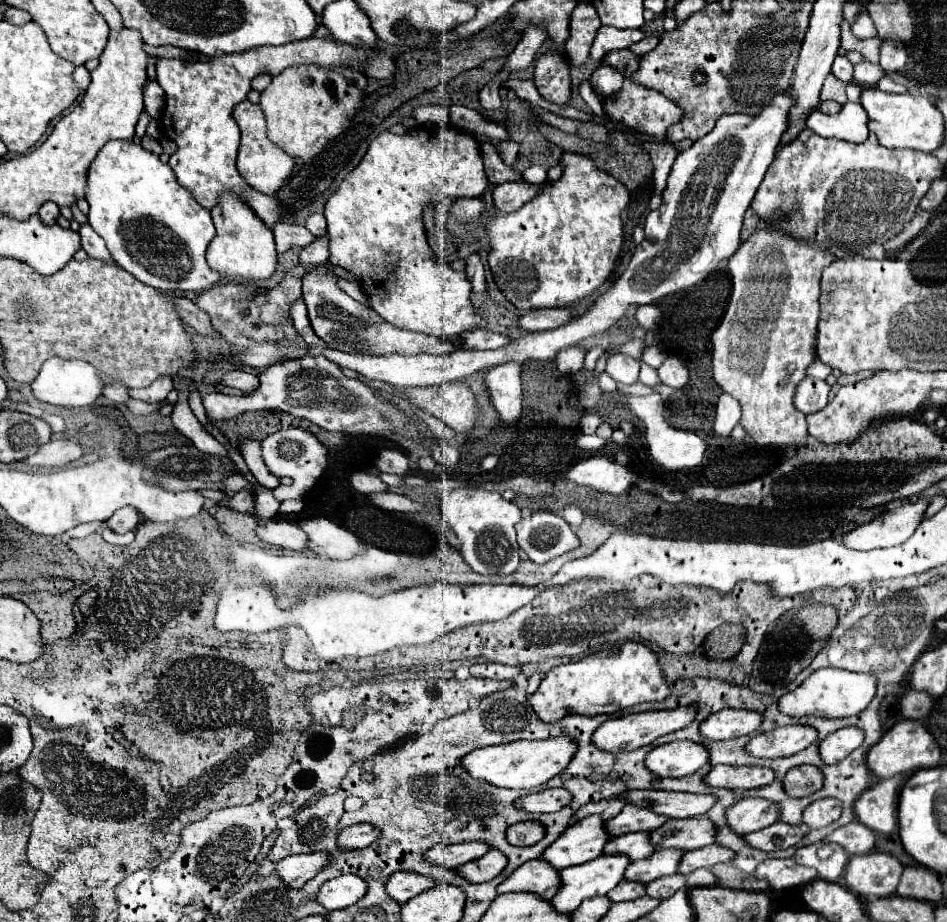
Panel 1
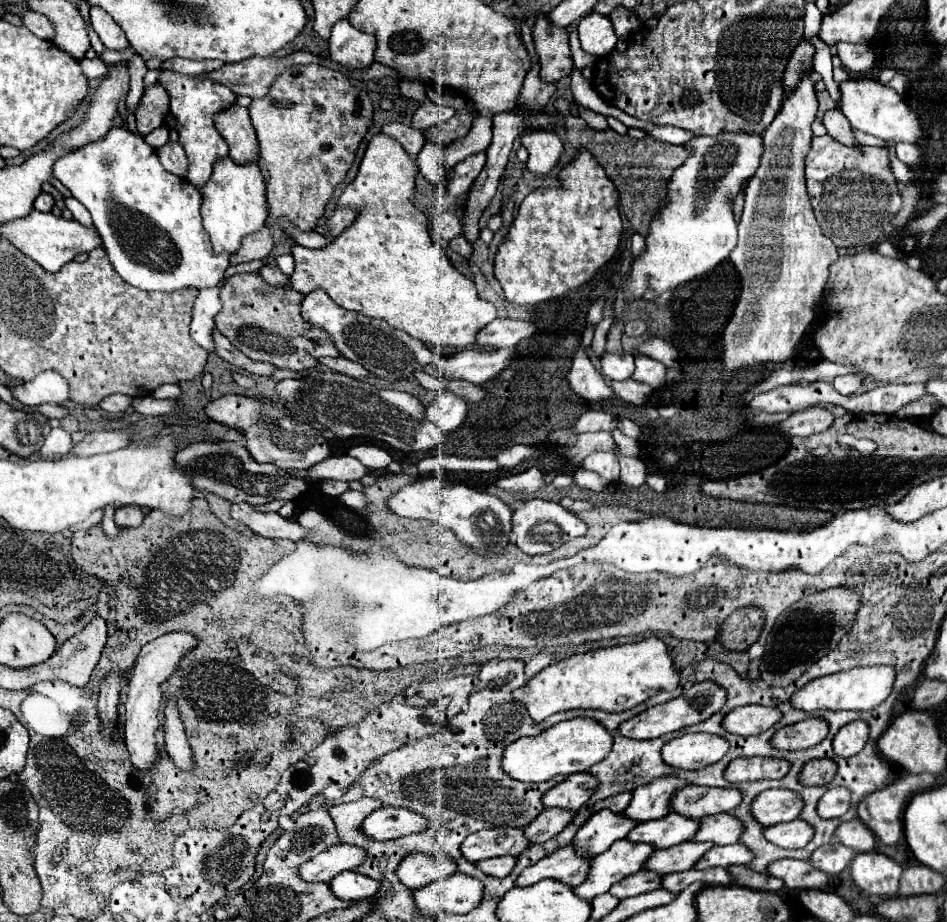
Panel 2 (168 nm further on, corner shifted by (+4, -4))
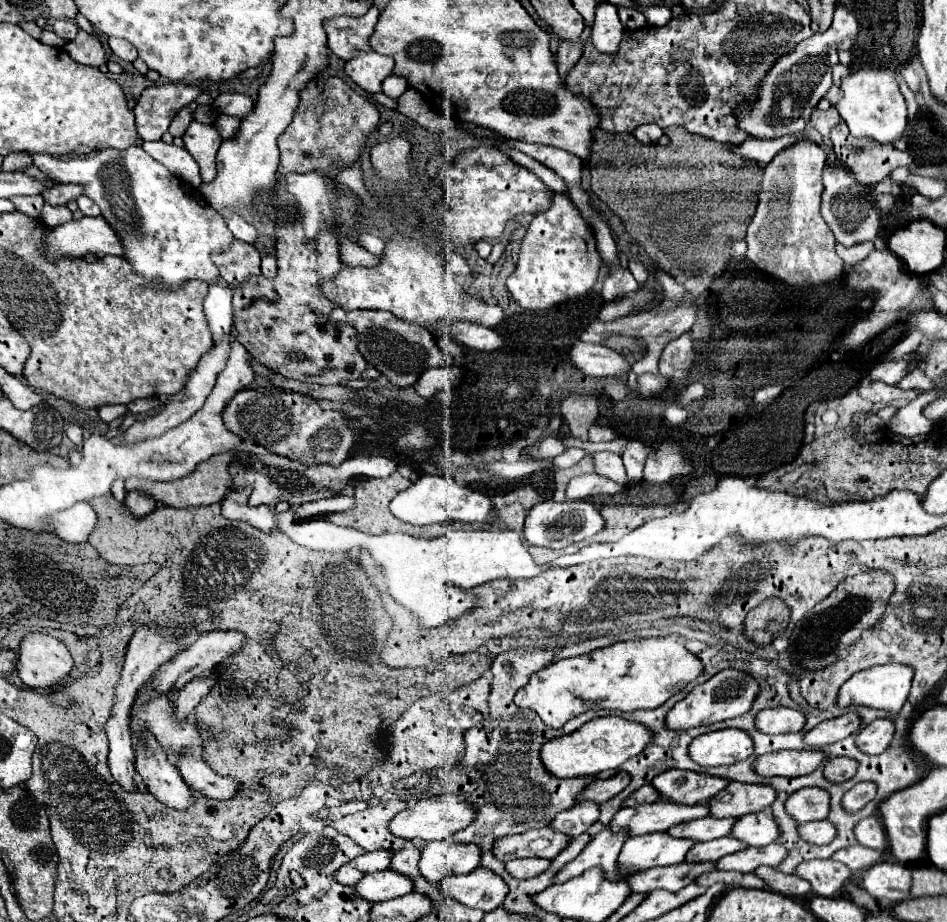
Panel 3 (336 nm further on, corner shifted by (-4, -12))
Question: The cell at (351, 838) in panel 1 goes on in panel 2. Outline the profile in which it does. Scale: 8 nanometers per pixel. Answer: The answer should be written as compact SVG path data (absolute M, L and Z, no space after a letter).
M378 808L364 822L362 832L372 840L392 840L426 828L426 820L406 808Z

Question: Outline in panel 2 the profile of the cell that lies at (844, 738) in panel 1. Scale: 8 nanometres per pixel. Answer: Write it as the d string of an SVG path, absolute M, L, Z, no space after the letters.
M862 720L850 722L838 730L838 734L832 740L832 748L836 756L848 758L858 754L868 740L868 724Z

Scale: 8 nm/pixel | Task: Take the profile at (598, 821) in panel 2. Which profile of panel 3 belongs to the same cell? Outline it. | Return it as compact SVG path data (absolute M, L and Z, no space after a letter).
M658 800L654 804L642 804L632 808L622 808L610 822L612 830L618 832L622 828L630 830L630 836L650 834L650 832L666 832L668 828L708 816L708 802L704 804L672 804Z

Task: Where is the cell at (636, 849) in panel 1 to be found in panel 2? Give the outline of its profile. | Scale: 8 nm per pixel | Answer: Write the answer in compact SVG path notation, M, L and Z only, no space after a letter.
M670 812L670 816L662 820L650 820L646 824L638 824L632 832L628 832L626 840L634 844L652 844L654 850L672 848L686 840L690 840L698 830L698 820L678 816Z

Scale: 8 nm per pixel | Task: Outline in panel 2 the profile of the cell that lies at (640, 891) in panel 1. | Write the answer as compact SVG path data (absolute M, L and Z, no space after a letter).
M636 872L624 880L620 880L618 884L614 884L610 888L610 894L616 896L618 900L624 900L624 898L630 898L630 896L638 896L638 894L646 894L646 892L652 892L656 888L660 888L660 880L662 876L656 872Z

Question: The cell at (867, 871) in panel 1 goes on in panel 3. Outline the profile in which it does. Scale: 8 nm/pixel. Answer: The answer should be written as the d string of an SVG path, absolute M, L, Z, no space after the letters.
M878 862L864 872L864 890L876 900L904 902L910 898L910 886L910 868L898 862Z

